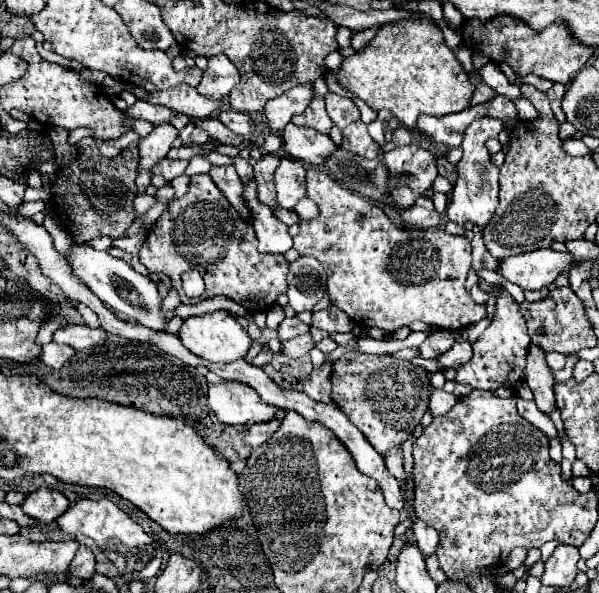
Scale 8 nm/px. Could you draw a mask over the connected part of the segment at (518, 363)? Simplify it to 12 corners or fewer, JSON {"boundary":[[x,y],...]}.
{"boundary":[[506,289],[492,325],[472,345],[456,381],[514,389],[530,345],[526,321]]}

